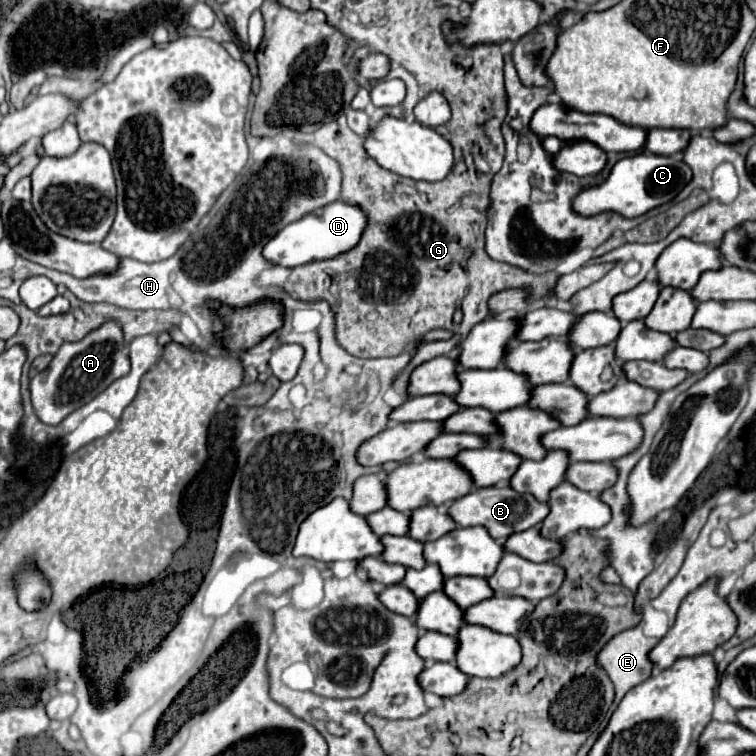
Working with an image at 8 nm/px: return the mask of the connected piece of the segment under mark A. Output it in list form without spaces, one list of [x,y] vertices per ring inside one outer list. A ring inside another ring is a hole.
[[[112,319],[104,321],[84,339],[74,343],[62,343],[48,369],[38,373],[30,381],[34,411],[44,423],[58,425],[64,417],[68,417],[68,413],[72,413],[72,409],[86,405],[88,401],[92,401],[92,397],[96,397],[96,393],[100,393],[100,389],[106,389],[112,381],[128,375],[128,369],[130,357],[126,353],[122,325]]]

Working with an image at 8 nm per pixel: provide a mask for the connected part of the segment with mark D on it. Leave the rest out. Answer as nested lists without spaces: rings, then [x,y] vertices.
[[[334,201],[324,205],[320,213],[310,213],[286,225],[272,241],[266,243],[264,257],[282,267],[298,267],[298,265],[306,265],[308,261],[332,259],[356,247],[356,241],[360,241],[360,233],[364,233],[364,225],[368,225],[368,217],[364,217],[364,209],[360,209],[358,205],[348,205],[346,201]]]

